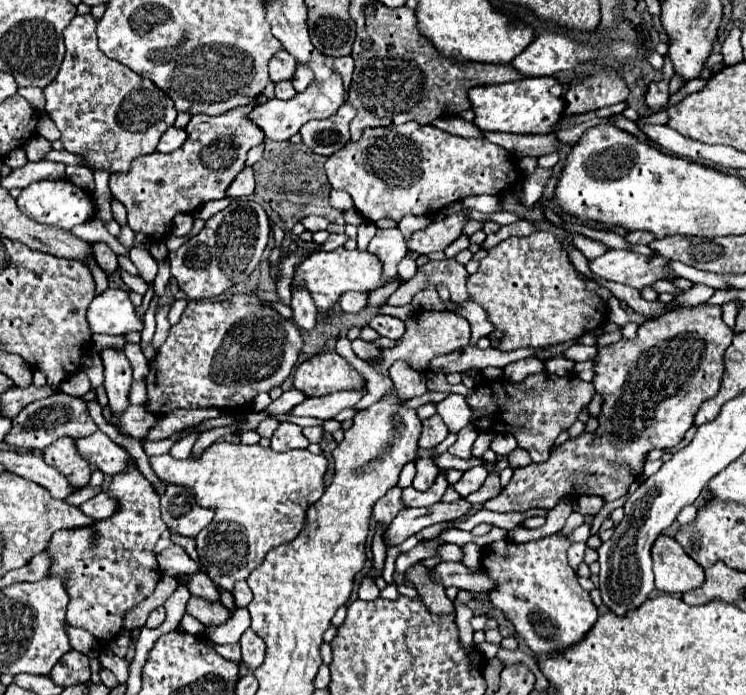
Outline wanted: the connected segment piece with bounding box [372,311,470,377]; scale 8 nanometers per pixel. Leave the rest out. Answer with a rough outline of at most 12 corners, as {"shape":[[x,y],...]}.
{"shape":[[418,311],[400,343],[372,365],[396,359],[420,373],[430,359],[466,347],[470,323],[452,311]]}

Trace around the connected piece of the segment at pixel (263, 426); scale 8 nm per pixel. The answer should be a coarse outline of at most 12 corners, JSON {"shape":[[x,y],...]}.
{"shape":[[266,417],[258,425],[260,437],[272,437],[278,421]]}

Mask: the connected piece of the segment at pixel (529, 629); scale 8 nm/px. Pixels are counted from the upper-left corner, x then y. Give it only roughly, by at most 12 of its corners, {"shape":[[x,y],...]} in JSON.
{"shape":[[566,527],[484,549],[490,603],[540,657],[598,619],[566,561]]}

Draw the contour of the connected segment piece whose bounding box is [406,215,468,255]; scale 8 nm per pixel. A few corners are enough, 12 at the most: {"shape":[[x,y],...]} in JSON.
{"shape":[[464,215],[432,221],[408,241],[408,251],[444,251],[462,227]]}

